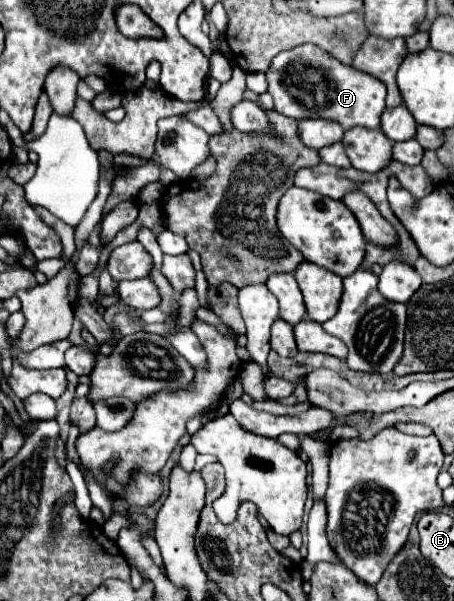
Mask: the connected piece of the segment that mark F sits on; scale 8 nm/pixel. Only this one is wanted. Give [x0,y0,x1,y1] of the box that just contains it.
[266,44,386,130]

